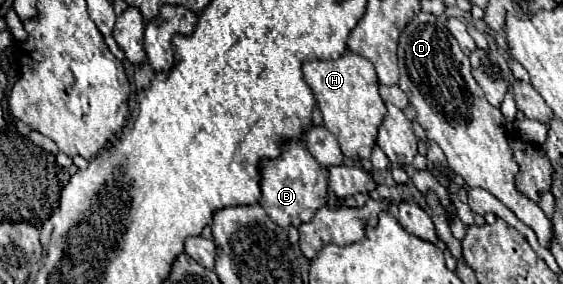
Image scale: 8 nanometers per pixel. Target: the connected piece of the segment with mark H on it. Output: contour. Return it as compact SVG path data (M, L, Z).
M345 52L337 60L309 60L303 64L305 82L311 86L317 106L323 114L323 124L337 136L347 158L369 158L375 146L377 128L383 122L387 108L379 96L379 80L373 64L363 56Z

